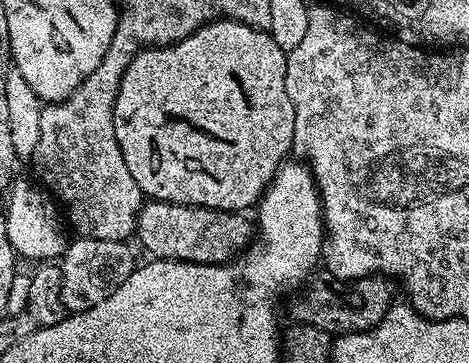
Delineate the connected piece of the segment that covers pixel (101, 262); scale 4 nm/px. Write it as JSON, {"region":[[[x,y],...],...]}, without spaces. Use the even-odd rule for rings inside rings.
{"region":[[[76,238],[73,241],[73,244],[71,241],[65,247],[64,255],[59,261],[62,270],[62,302],[69,313],[90,310],[98,306],[98,302],[110,298],[110,294],[114,294],[114,290],[118,290],[122,282],[126,282],[126,278],[130,278],[132,271],[138,267],[138,259],[136,260],[135,254],[132,253],[131,243],[102,238]]]}

